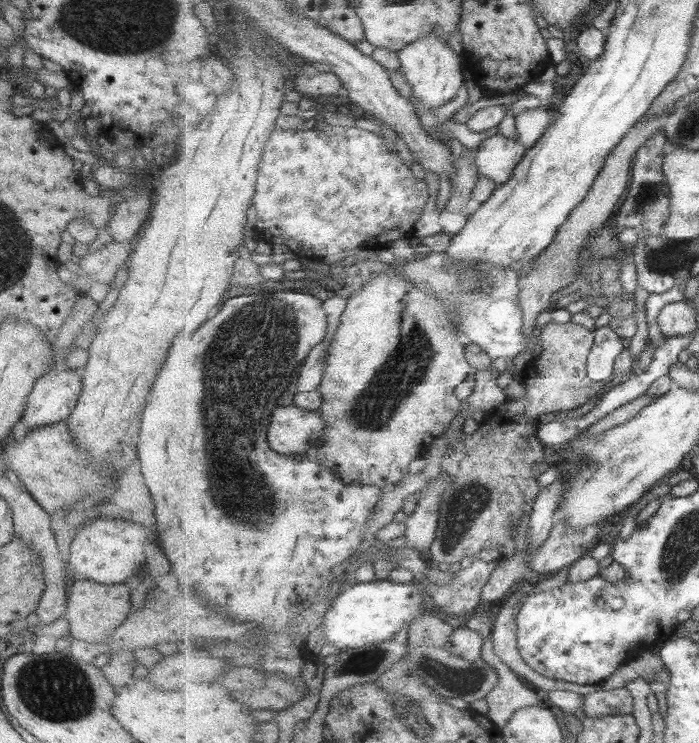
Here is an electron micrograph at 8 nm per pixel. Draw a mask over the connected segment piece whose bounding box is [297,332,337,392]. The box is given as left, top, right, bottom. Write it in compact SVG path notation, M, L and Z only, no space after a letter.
M337 332L330 334L326 341L314 349L310 356L304 361L301 368L298 384L298 392L314 392L319 390L323 384L325 368L327 367L327 356L330 344L334 344Z

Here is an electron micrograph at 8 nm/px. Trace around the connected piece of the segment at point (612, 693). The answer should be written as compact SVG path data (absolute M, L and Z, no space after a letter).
M627 687L591 693L585 702L586 715L592 719L632 716L634 712L634 695Z

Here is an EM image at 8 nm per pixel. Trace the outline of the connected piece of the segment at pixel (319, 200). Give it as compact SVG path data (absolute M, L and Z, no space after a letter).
M332 126L318 130L300 129L278 129L273 134L271 141L266 147L266 154L262 161L259 183L257 184L257 194L255 197L255 208L258 211L256 236L272 244L286 244L294 254L312 259L319 259L326 256L338 256L342 252L349 250L364 249L364 244L370 244L371 248L378 248L378 244L386 245L407 237L416 236L416 225L424 217L426 206L430 205L430 186L424 179L417 179L412 167L406 159L398 152L392 152L383 142L382 136L376 132L358 127Z

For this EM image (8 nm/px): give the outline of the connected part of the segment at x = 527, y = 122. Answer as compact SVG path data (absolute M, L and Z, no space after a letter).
M544 106L522 111L516 116L517 140L534 148L553 123L550 116L550 108Z

